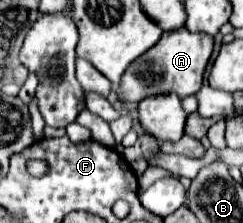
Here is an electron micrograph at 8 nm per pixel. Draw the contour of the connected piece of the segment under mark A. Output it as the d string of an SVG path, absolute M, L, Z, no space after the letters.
M186 27L176 31L166 31L164 39L152 47L152 51L146 51L128 67L128 73L124 73L124 83L120 83L118 97L122 101L142 101L150 95L158 93L176 93L180 99L194 95L202 87L202 77L208 65L208 59L212 55L214 39L210 35L202 33L190 33Z

